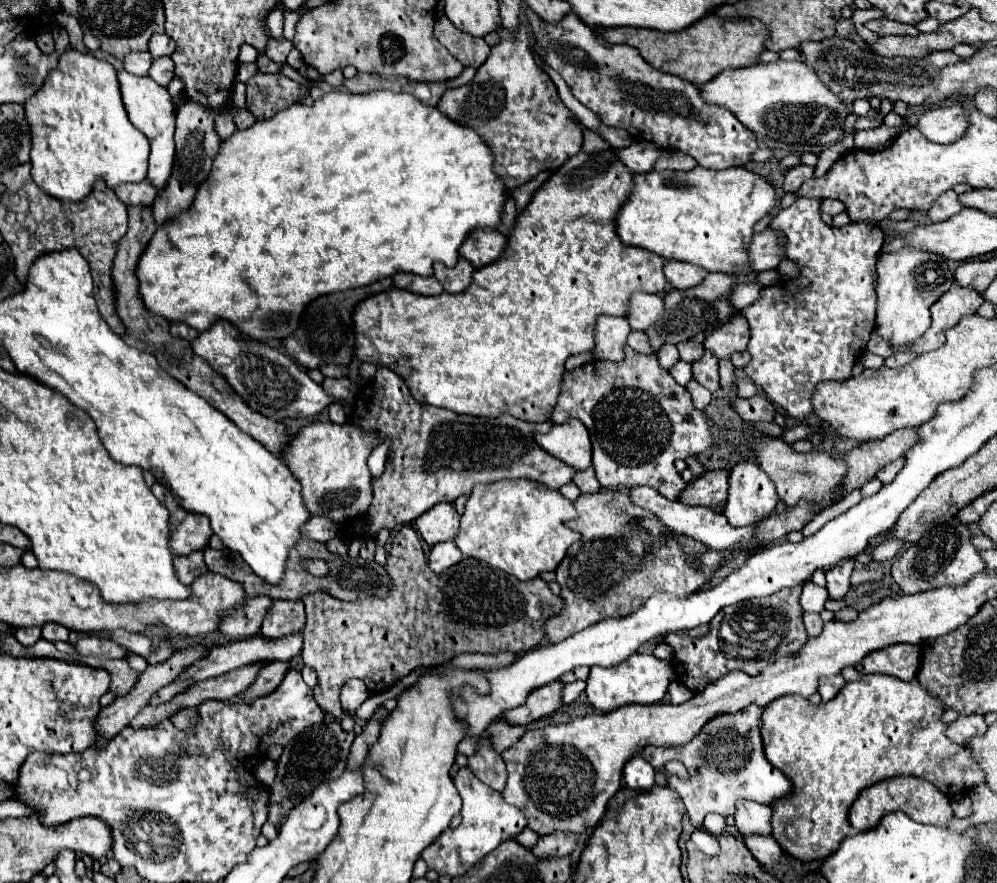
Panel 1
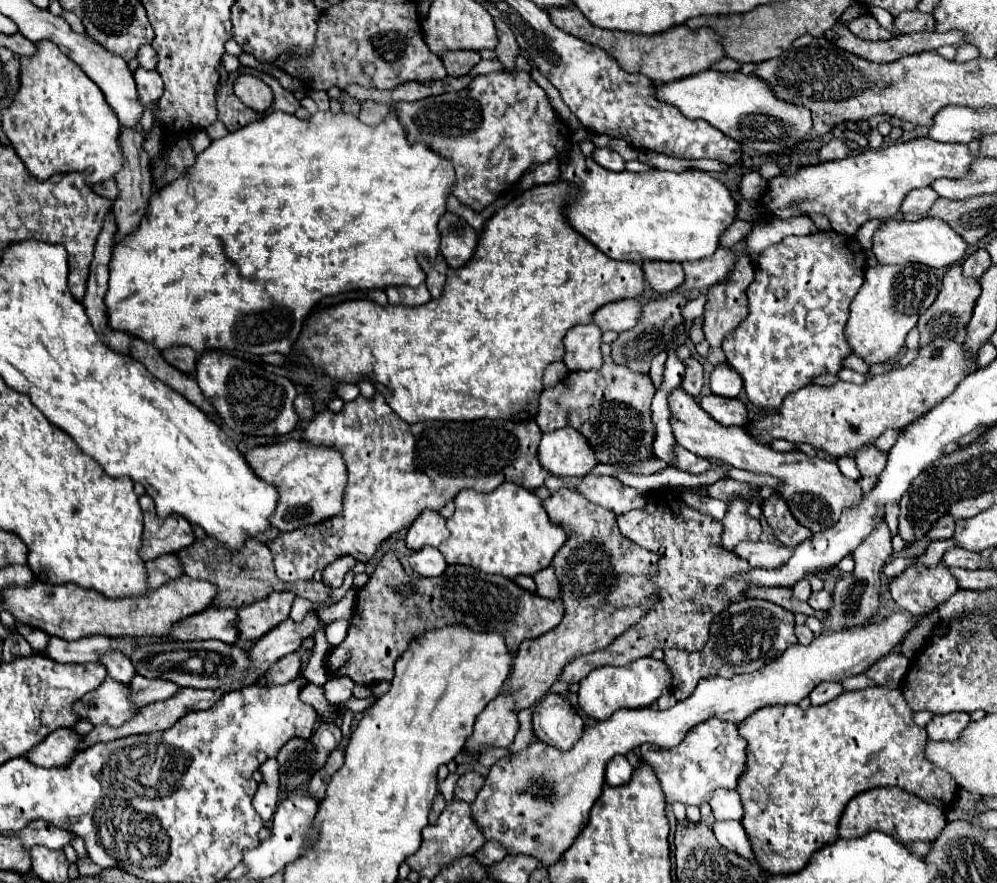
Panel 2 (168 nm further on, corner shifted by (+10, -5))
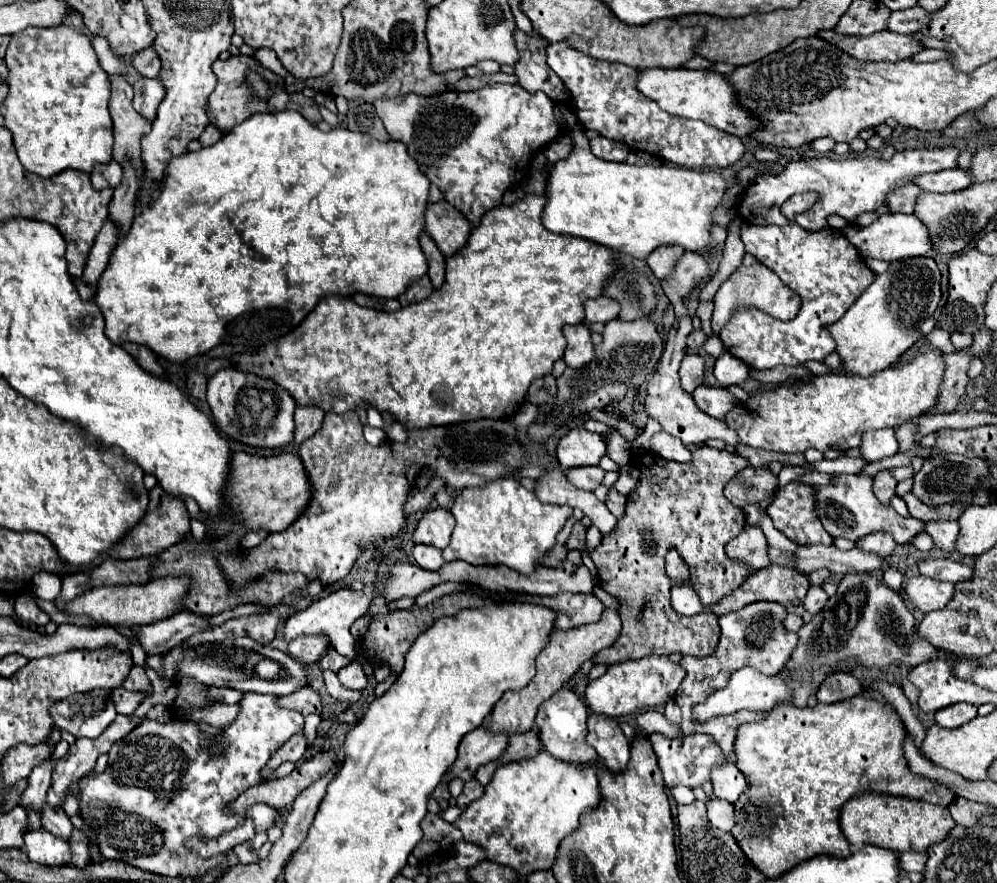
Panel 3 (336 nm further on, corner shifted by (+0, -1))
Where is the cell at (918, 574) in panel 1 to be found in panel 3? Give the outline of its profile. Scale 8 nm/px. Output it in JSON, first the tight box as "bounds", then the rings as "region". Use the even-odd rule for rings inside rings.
{"bounds":[905,575,955,613],"region":[[[915,575],[907,581],[905,593],[907,597],[917,605],[919,611],[929,613],[929,611],[937,611],[943,609],[951,597],[953,597],[955,585],[953,583],[945,583],[945,581],[935,581],[923,575]]]}

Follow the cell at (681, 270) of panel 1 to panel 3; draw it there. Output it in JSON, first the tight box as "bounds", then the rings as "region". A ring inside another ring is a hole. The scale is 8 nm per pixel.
{"bounds":[647,247,683,279],"region":[[[657,247],[657,251],[649,253],[647,257],[647,265],[651,267],[651,271],[655,273],[655,277],[665,279],[667,275],[671,275],[673,271],[673,263],[683,255],[683,247]]]}

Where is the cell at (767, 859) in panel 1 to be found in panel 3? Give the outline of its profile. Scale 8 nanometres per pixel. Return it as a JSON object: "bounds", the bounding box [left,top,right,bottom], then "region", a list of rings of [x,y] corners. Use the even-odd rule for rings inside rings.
{"bounds":[707,799,735,831],"region":[[[711,799],[707,801],[707,819],[719,827],[721,831],[731,831],[735,819],[733,819],[733,805],[725,799]]]}

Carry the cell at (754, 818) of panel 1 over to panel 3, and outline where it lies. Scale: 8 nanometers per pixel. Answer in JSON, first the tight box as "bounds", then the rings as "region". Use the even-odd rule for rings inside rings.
{"bounds":[711,761,747,803],"region":[[[731,761],[721,763],[721,767],[715,765],[711,769],[711,783],[713,783],[715,797],[725,799],[729,803],[735,803],[747,787],[747,781],[745,781],[743,773]]]}

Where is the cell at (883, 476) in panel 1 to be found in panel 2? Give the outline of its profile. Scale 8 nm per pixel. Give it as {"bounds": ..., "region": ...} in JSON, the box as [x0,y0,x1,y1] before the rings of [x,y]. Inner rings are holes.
{"bounds":[857,445,887,477],"region":[[[865,445],[857,455],[857,469],[863,477],[879,477],[883,467],[887,465],[887,453]]]}

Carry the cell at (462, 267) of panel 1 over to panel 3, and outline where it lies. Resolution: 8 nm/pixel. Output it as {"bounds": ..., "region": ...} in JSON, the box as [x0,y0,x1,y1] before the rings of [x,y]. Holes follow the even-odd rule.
{"bounds":[419,233,445,289],"region":[[[421,233],[419,241],[421,241],[421,249],[423,249],[425,257],[427,257],[427,265],[429,265],[427,275],[429,275],[431,283],[433,283],[433,287],[437,289],[437,287],[443,285],[443,279],[445,279],[445,257],[441,255],[435,241],[427,233]]]}

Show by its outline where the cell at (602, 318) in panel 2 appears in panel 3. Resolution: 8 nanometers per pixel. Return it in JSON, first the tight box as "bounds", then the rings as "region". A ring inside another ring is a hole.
{"bounds":[585,297,619,323],"region":[[[595,297],[585,301],[585,317],[589,321],[599,321],[599,323],[609,323],[611,319],[617,317],[619,303],[605,299],[605,297]]]}

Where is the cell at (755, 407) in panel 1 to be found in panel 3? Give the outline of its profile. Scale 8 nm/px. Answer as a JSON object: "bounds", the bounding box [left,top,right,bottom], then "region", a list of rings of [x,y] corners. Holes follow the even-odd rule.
{"bounds":[691,385,737,419],"region":[[[699,385],[691,393],[693,401],[697,407],[701,407],[703,413],[723,419],[727,411],[731,411],[737,403],[737,399],[725,389],[725,387],[709,387],[709,385]]]}

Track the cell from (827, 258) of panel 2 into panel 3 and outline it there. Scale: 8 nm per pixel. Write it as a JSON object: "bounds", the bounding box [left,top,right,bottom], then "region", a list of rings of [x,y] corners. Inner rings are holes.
{"bounds":[719,192,875,369],"region":[[[814,192],[791,196],[781,206],[781,212],[789,220],[789,225],[783,225],[783,227],[777,227],[777,225],[759,227],[759,225],[749,225],[749,223],[741,225],[741,241],[745,243],[745,251],[751,253],[753,257],[757,257],[769,269],[773,269],[779,275],[779,279],[783,283],[787,283],[787,287],[793,289],[801,297],[801,311],[791,321],[777,321],[755,307],[745,307],[745,309],[735,311],[733,317],[723,325],[719,339],[723,341],[725,349],[731,355],[735,355],[737,359],[745,361],[751,369],[769,369],[769,367],[777,367],[777,365],[801,365],[805,361],[825,359],[829,353],[835,351],[835,341],[829,333],[829,325],[835,323],[837,319],[841,319],[841,315],[845,315],[845,311],[853,305],[853,301],[857,301],[857,297],[875,281],[875,273],[867,267],[867,263],[861,259],[859,251],[845,239],[845,235],[841,231],[827,227],[823,231],[811,233],[795,223],[795,217],[810,209],[815,201],[817,201],[817,195]]]}

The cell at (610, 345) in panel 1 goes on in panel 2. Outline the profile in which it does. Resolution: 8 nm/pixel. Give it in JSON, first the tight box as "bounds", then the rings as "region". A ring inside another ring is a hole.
{"bounds":[563,323,603,371],"region":[[[589,323],[589,325],[575,325],[565,335],[565,357],[563,363],[569,371],[589,371],[599,369],[603,365],[601,357],[601,335],[603,331]]]}

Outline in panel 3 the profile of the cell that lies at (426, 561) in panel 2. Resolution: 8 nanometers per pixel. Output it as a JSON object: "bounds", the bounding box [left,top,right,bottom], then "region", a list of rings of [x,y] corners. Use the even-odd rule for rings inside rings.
{"bounds":[413,545,445,571],"region":[[[415,545],[413,557],[415,557],[417,565],[427,571],[437,571],[445,563],[441,557],[441,551],[435,547],[429,547],[429,545]]]}

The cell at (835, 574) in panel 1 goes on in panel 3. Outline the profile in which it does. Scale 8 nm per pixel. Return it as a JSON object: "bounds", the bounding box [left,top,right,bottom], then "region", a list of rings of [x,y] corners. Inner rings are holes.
{"bounds":[803,585,827,613],"region":[[[813,585],[811,589],[809,589],[809,593],[807,593],[807,597],[805,597],[805,601],[803,601],[803,607],[805,607],[805,611],[809,611],[809,613],[817,613],[817,611],[821,611],[823,607],[825,607],[825,603],[827,603],[827,593],[821,589],[821,587],[817,587],[817,585]]]}

